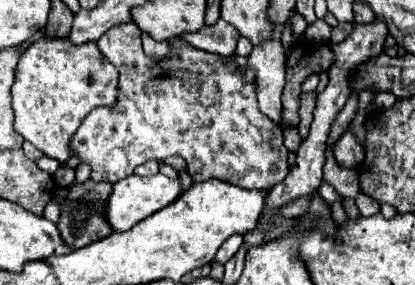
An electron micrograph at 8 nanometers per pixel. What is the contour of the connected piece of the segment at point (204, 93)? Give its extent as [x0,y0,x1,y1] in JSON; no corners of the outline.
[72,23,288,191]

